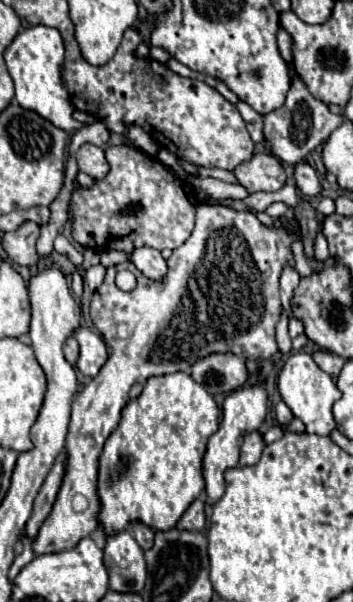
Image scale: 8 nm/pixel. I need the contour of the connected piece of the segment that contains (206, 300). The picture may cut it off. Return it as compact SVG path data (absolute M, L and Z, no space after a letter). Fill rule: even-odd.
M200 204L196 208L192 236L174 250L164 282L152 282L142 276L130 260L108 268L104 284L92 296L92 322L102 332L112 354L72 404L72 420L66 436L66 474L54 508L32 542L34 554L70 550L80 538L90 536L98 528L98 456L106 438L118 426L120 410L128 402L128 390L134 382L144 384L150 376L186 372L188 356L192 366L198 358L212 352L232 352L258 360L270 358L278 350L274 338L280 310L278 280L282 268L292 262L290 244L292 236L282 224L282 218L276 220L274 228L266 228L252 212L240 212L220 204ZM124 268L138 278L132 292L122 292L114 284L116 272ZM76 494L88 500L84 512L72 508Z

